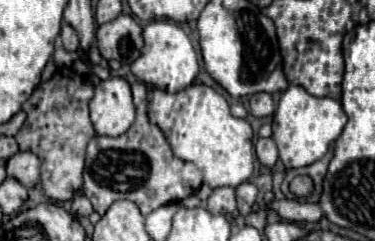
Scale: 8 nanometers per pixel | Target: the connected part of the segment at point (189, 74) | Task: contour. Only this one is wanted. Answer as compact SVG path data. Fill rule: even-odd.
M160 19L150 22L148 26L144 26L144 50L142 50L142 56L138 60L134 60L134 64L130 66L132 74L140 82L174 94L174 92L178 92L178 90L182 90L182 88L186 88L186 86L190 86L194 82L194 78L198 76L198 68L200 66L198 66L194 46L192 46L190 38L186 36L186 32L178 23Z

